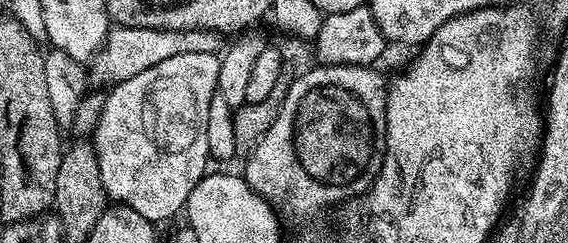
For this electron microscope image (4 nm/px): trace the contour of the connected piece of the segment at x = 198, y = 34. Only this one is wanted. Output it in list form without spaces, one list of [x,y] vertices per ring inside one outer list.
[[[116,26],[104,39],[103,48],[90,61],[90,80],[96,86],[121,84],[126,82],[126,78],[134,78],[134,74],[142,74],[142,70],[150,70],[150,66],[158,66],[158,62],[166,62],[166,58],[174,58],[178,54],[219,53],[222,48],[220,40],[222,40],[221,33],[211,32],[205,28],[150,30]]]

